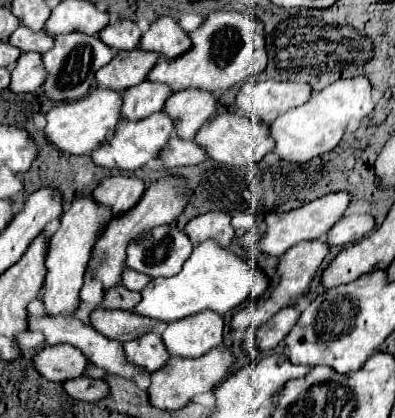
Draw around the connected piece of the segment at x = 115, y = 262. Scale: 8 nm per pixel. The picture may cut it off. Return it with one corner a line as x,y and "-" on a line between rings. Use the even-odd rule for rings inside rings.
166,177
160,179
158,183
152,183
150,189
146,189
146,193
142,195
140,203
128,211
128,215
120,215
114,221
108,223
104,235
96,241
94,249
92,249
92,257
88,263
88,273
92,273
94,279
100,279
104,289
110,289
114,285
120,285
120,275
124,271
124,261
126,261
126,247
128,243
142,235
148,229
154,229
158,225
168,225
170,221
174,221
180,211
186,207
186,189
182,189
184,183
180,183
178,177

